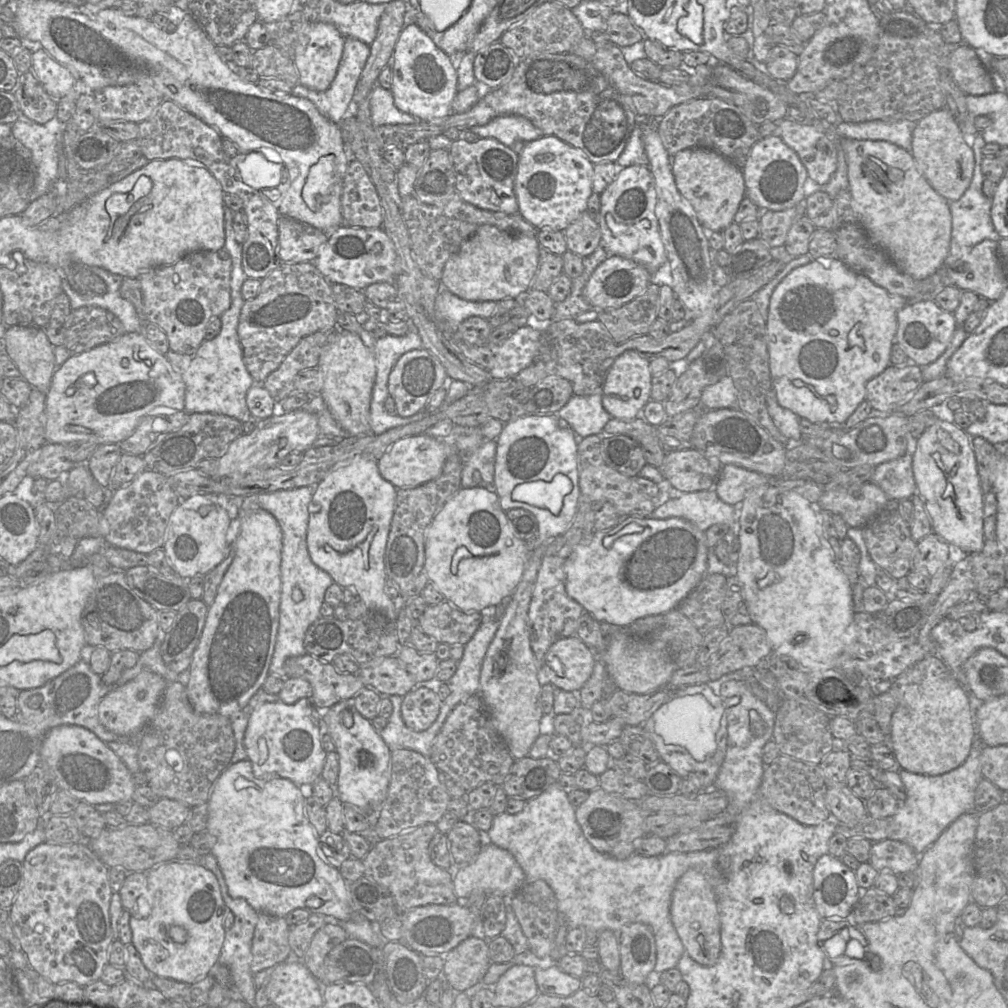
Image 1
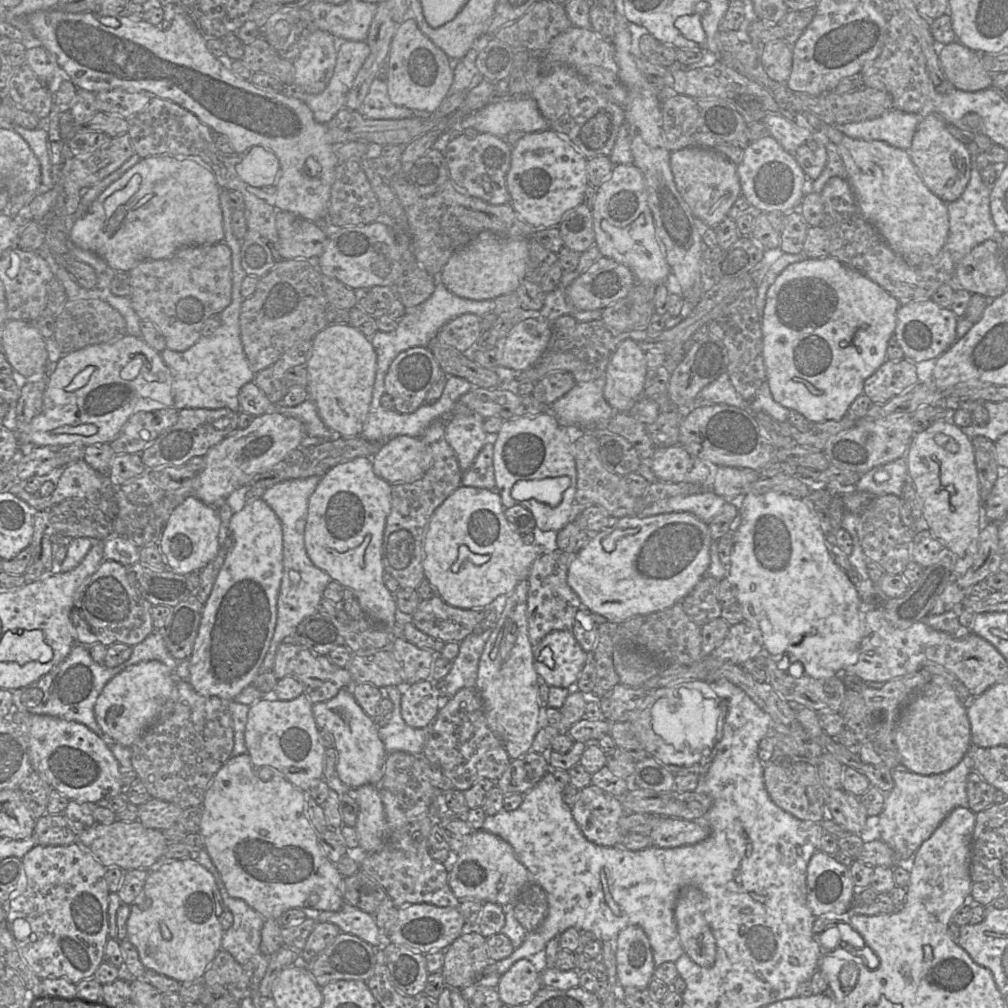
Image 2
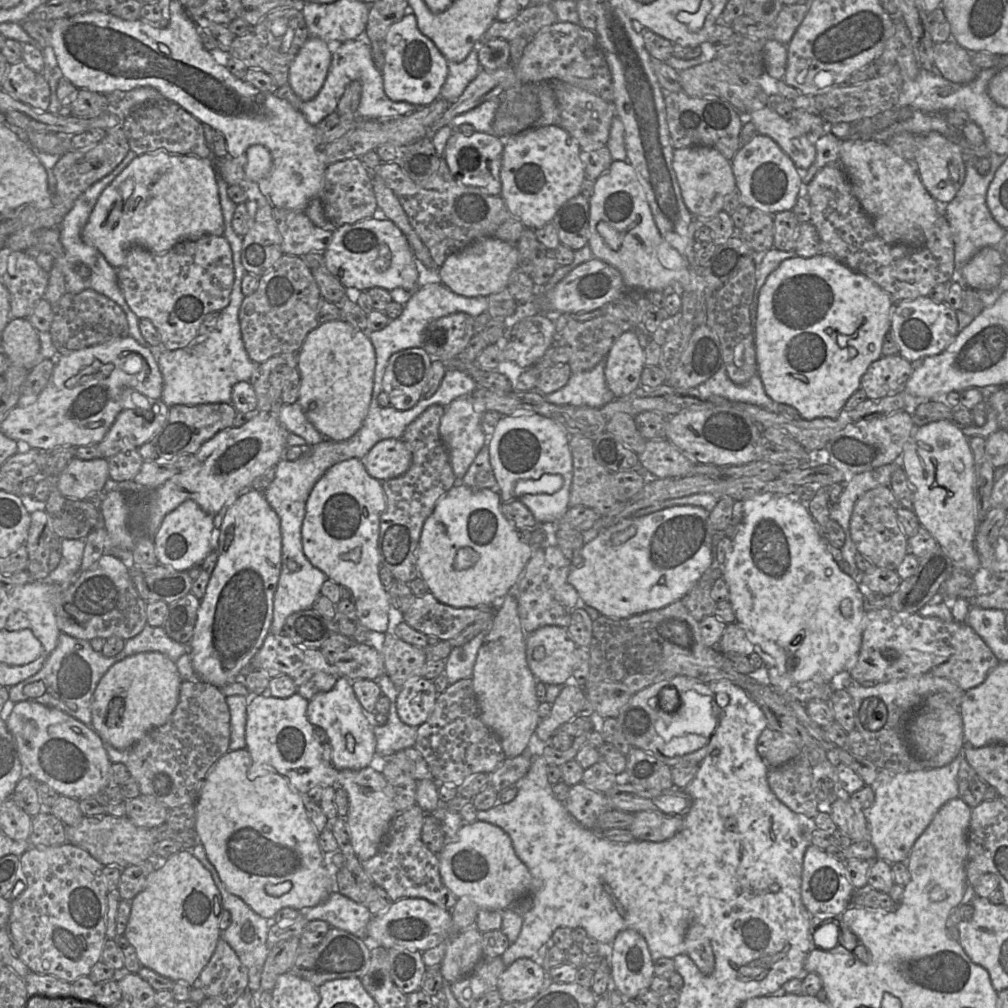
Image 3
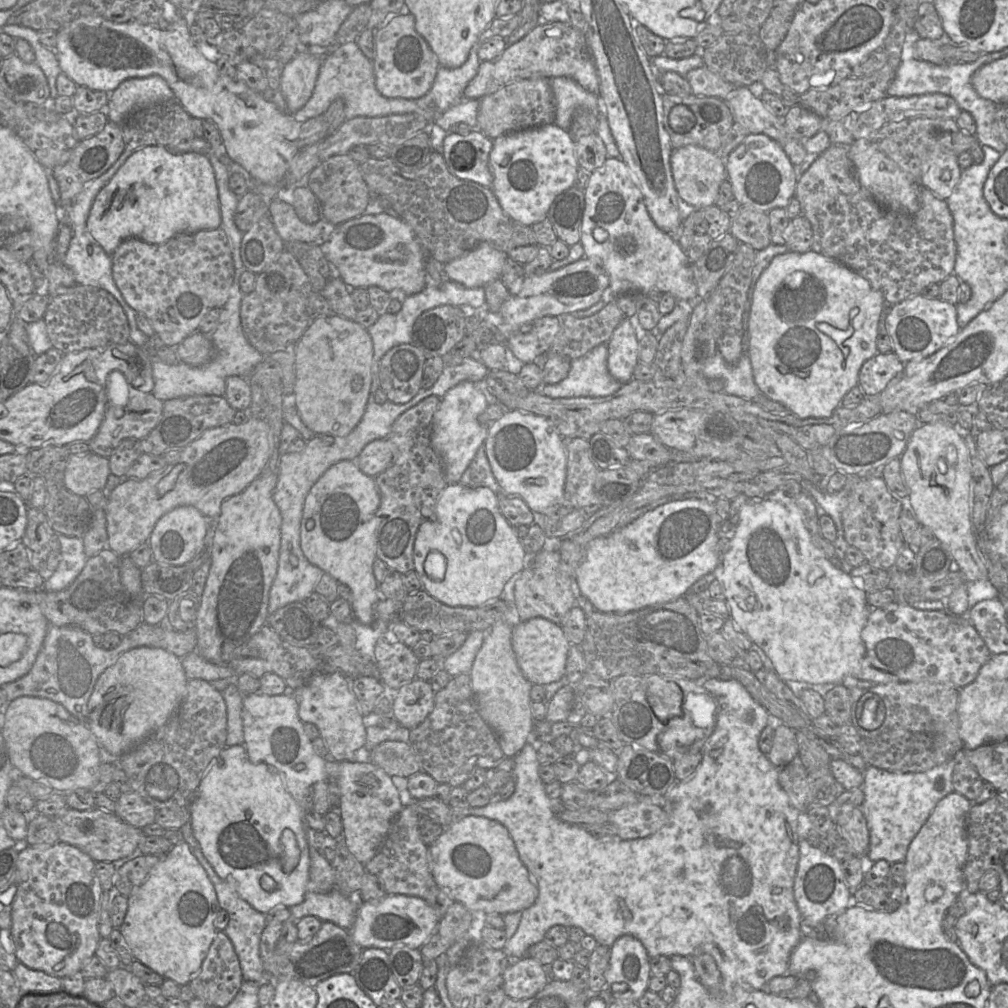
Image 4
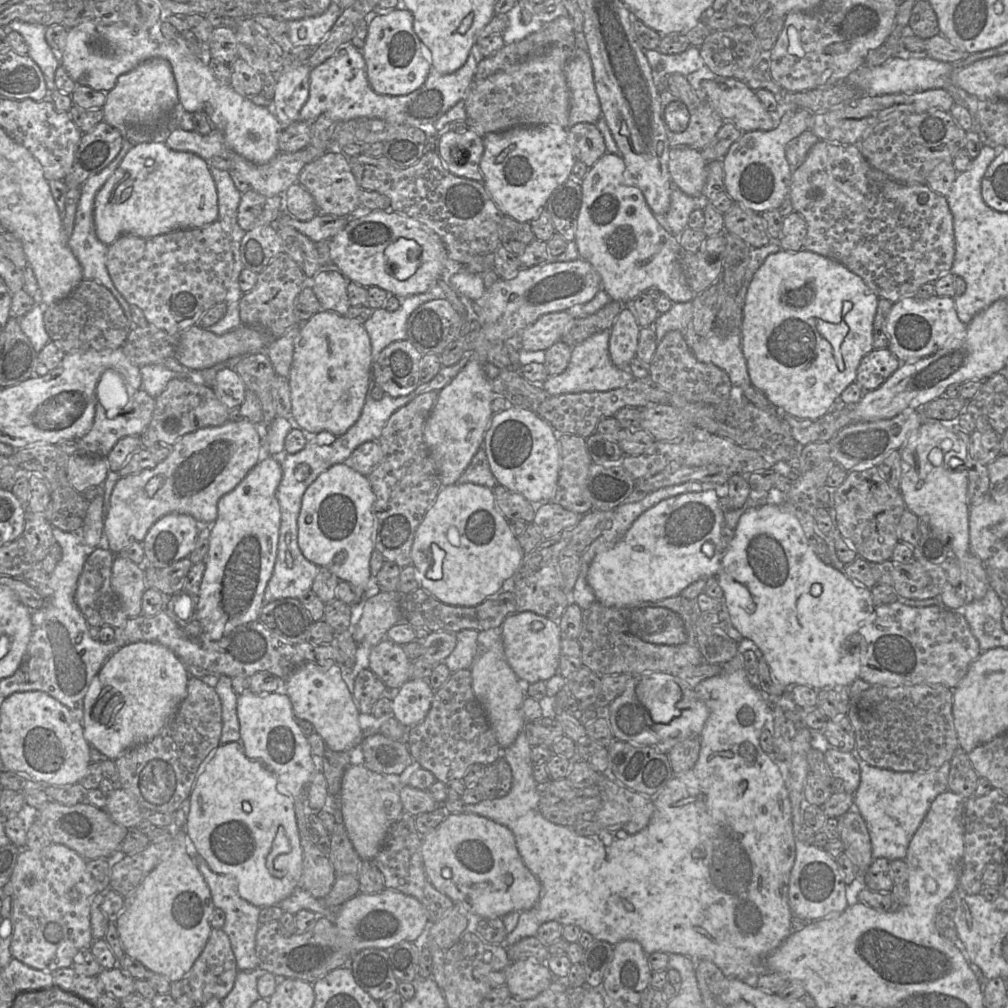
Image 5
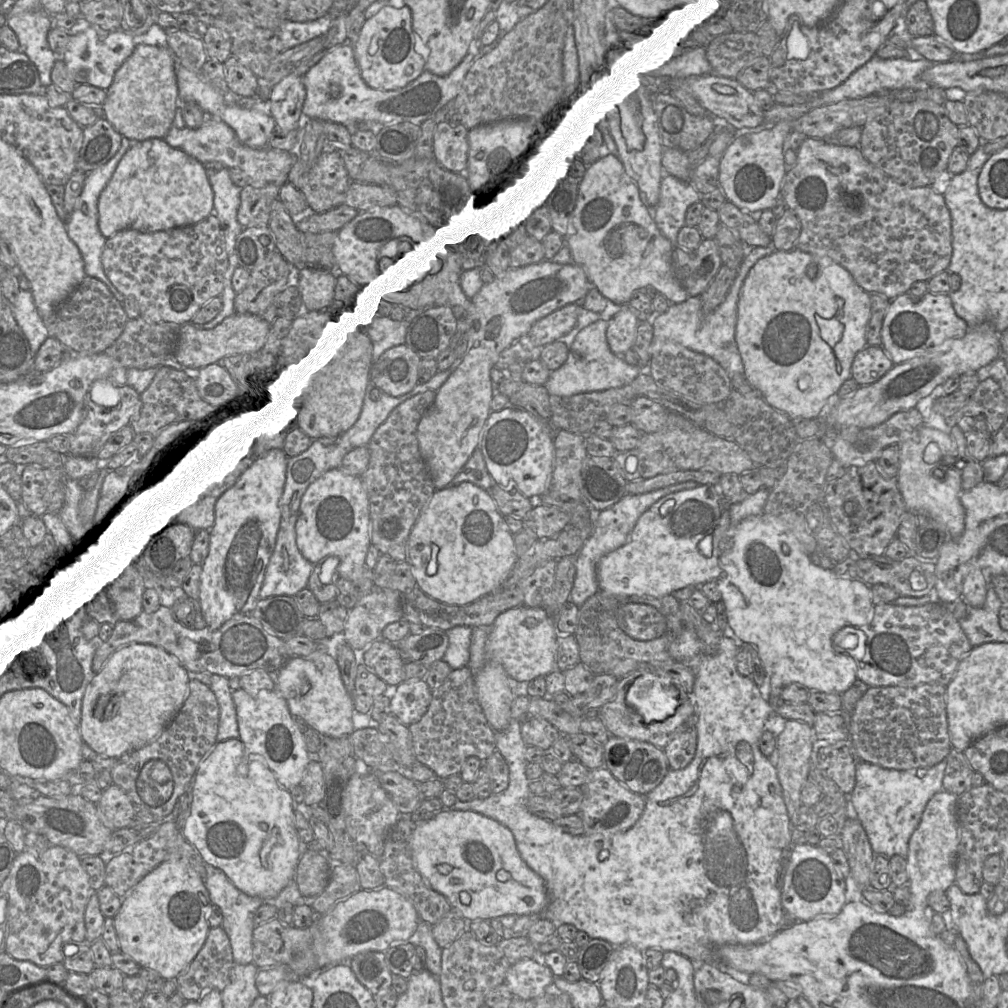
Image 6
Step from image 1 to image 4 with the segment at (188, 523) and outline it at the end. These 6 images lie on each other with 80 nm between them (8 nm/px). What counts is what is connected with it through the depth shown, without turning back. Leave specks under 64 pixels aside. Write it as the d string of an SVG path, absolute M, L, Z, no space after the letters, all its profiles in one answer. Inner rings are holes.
M190 505L174 508L158 520L147 541L153 561L172 566L188 564L202 549L207 531L208 519L198 509Z

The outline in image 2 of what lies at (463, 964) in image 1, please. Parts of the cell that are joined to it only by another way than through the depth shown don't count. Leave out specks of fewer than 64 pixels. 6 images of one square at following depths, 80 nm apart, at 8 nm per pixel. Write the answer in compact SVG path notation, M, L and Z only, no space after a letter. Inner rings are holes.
M464 931L445 949L441 974L448 987L463 989L472 985L486 972L490 962L496 962L488 957L486 938L476 931Z

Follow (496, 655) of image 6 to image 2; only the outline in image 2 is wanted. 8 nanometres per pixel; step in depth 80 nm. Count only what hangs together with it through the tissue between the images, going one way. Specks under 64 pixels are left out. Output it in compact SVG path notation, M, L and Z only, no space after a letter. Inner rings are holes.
M555 630L532 646L536 672L549 686L568 688L577 682L587 653L571 631Z

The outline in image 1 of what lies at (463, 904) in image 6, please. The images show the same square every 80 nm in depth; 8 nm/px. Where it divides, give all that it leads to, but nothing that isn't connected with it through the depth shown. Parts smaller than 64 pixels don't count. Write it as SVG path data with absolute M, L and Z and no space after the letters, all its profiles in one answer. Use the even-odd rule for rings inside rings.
M492 842L483 845L480 853L471 863L461 866L453 863L447 871L453 876L455 893L460 899L467 899L477 891L499 893L502 896L514 895L526 882L525 873L515 857L508 850Z

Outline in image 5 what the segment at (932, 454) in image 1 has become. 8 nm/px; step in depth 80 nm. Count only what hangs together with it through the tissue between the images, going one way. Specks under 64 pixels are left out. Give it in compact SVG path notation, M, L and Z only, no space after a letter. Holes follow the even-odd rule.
M928 420L924 421L920 427L913 431L907 438L904 446L901 449L902 459L902 475L900 483L900 492L905 502L906 508L911 510L919 518L926 520L927 523L933 527L946 533L950 539L952 556L957 561L962 580L964 581L969 598L980 600L984 598L987 590L989 589L989 581L986 572L986 566L983 564L980 558L974 555L970 548L969 542L969 510L968 504L968 468L966 467L966 450L964 444L959 441L957 435L949 428L943 426L940 420ZM933 448L940 448L944 454L944 451L953 449L957 454L956 456L962 460L963 464L952 469L950 466L945 465L933 465L929 459L928 454Z

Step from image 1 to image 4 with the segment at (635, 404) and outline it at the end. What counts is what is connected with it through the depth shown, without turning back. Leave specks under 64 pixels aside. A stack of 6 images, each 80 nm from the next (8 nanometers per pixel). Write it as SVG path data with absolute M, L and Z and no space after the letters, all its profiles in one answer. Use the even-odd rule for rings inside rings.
M629 318L618 325L607 345L609 374L622 385L628 383L639 362L639 340Z

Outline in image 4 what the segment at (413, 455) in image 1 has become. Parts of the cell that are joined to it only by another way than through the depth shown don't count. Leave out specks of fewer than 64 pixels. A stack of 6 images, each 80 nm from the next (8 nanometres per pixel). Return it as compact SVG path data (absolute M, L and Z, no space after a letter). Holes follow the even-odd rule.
M376 439L367 444L355 460L367 476L376 477L388 469L396 459L396 447L389 439Z

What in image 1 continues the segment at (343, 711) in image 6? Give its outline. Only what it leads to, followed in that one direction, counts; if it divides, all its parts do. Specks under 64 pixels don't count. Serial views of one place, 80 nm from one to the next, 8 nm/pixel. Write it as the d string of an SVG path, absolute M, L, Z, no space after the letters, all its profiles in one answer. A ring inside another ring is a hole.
M340 701L321 714L322 725L332 737L339 756L339 799L342 803L352 804L364 815L377 815L388 792L392 751L375 731L371 721L364 718L355 707L351 710L353 725L345 727L340 712L346 708L346 701Z

